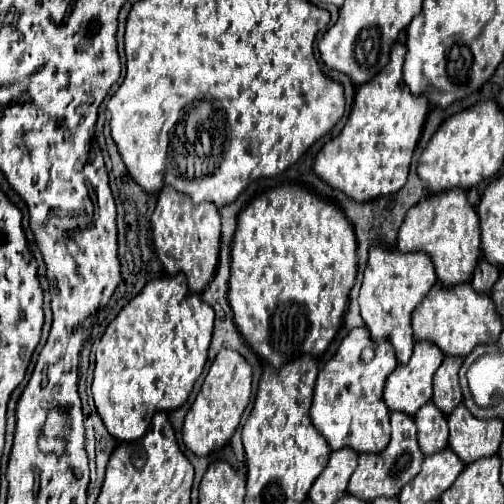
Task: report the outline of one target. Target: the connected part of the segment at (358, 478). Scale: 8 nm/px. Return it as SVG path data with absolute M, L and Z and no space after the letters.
M392 412L390 422L392 422L392 440L388 448L378 454L360 454L358 468L354 470L348 484L348 494L362 498L366 502L372 502L374 498L380 498L380 496L388 496L388 498L398 496L402 486L408 484L420 472L424 454L420 452L420 446L418 446L416 424L412 416L402 414L402 412Z

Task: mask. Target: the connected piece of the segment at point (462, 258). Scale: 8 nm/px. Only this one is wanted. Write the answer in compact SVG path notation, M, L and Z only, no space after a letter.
M454 188L436 196L428 196L418 202L418 206L410 208L400 232L396 248L400 252L422 250L432 256L436 266L436 276L442 286L450 286L454 282L470 282L470 274L478 264L478 248L480 248L480 218L474 206L468 202L466 190Z

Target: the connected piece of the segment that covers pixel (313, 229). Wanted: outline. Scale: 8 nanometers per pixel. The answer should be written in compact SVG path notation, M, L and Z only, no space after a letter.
M284 184L278 186L262 196L258 196L256 200L252 200L238 216L238 228L234 234L234 244L232 244L232 264L230 264L230 290L228 290L228 302L234 310L234 322L240 330L240 334L244 336L244 340L252 346L252 350L268 364L272 364L274 368L280 368L282 364L312 354L312 356L320 356L328 344L332 342L332 338L336 336L338 328L342 326L342 316L346 312L348 306L348 294L354 286L354 278L356 278L356 238L354 238L354 228L350 226L348 218L344 216L344 212L332 204L330 200L314 194L312 190L298 186L298 184Z

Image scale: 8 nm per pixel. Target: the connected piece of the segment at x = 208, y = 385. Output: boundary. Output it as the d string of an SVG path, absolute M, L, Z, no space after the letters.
M220 350L210 366L208 376L204 378L204 384L194 404L190 406L184 418L182 438L186 448L190 448L196 456L206 456L212 450L224 446L238 428L240 416L250 404L250 396L252 396L252 366L246 362L242 354L234 350Z

